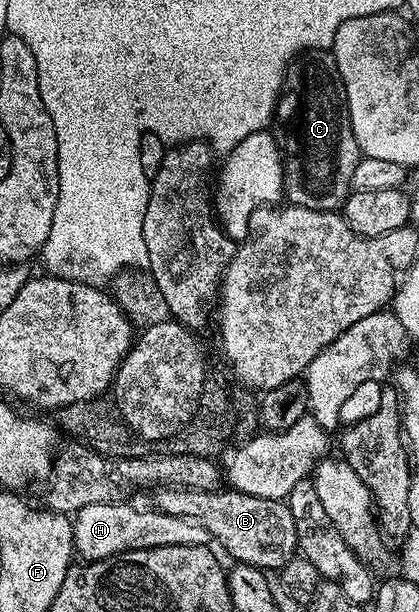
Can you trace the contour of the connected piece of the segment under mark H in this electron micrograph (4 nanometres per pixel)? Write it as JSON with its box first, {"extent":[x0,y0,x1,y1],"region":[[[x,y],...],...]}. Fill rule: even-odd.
{"extent":[72,501,210,561],"region":[[[111,501],[86,505],[75,513],[72,527],[75,554],[84,558],[84,561],[105,559],[117,555],[120,551],[158,549],[166,545],[203,547],[210,539],[207,529],[190,517],[174,517],[170,513],[162,513],[155,509],[143,511],[142,508],[131,507],[128,503]]]}

